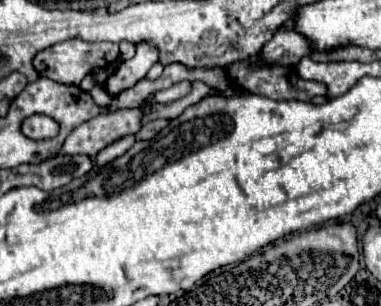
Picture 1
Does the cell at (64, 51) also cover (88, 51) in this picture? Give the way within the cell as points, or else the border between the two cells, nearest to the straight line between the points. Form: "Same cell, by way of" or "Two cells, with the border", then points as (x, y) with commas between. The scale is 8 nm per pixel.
Same cell, by way of (78, 56)

